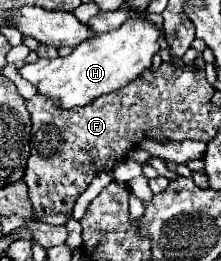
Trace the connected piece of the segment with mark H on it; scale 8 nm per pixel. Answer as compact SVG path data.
M129 18L121 28L105 34L97 34L95 40L79 44L65 58L55 58L55 60L39 58L33 64L25 64L17 72L37 88L37 94L47 96L59 108L71 110L77 106L91 104L95 98L123 88L143 70L151 68L153 54L159 50L157 44L159 36L161 30L153 26L149 20Z

